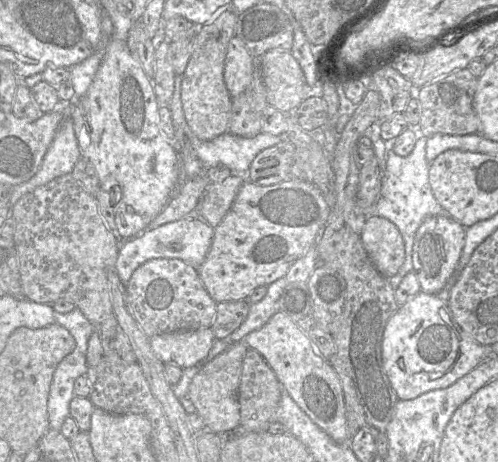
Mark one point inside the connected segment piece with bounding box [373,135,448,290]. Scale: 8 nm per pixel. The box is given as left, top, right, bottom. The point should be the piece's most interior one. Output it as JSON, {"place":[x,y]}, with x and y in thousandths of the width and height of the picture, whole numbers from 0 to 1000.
{"place":[815,431]}

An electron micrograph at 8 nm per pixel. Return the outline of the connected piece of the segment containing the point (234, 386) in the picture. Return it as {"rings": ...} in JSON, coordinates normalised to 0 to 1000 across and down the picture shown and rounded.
{"rings":[[[490,736],[464,745],[452,760],[414,786],[388,816],[378,842],[378,861],[408,907],[412,929],[440,939],[482,920],[478,842],[488,777],[498,755]]]}

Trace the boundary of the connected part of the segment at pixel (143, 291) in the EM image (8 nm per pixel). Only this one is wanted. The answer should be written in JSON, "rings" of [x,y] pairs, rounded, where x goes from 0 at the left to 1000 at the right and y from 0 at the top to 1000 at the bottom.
{"rings":[[[313,558],[279,576],[253,617],[255,656],[299,729],[424,708],[436,656],[406,615],[398,587],[361,561]]]}

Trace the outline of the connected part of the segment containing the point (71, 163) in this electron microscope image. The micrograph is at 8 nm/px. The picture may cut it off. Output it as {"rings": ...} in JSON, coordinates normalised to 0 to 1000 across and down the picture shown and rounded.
{"rings":[[[135,253],[120,268],[72,377],[58,392],[26,405],[18,437],[20,450],[46,422],[66,413],[72,405],[88,400],[118,381],[143,374],[161,340],[147,260]]]}

